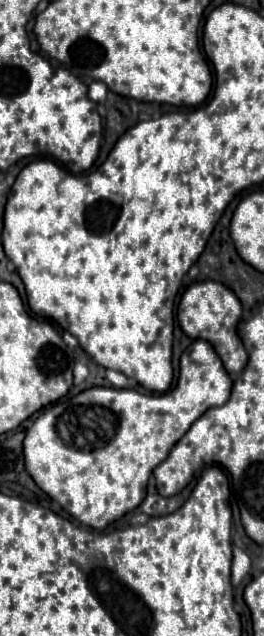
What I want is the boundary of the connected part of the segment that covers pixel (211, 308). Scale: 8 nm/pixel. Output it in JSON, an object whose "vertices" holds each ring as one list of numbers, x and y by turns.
{"vertices":[[202,281,202,283,190,285,178,303,178,323,180,323,182,331,190,339,208,341,214,347,214,351,218,353,218,357,222,359,224,369,228,373,240,373,248,359,248,353,246,353,242,341,238,339,238,331,236,331,238,319,242,319,242,305,240,305,238,297,228,287,224,287,222,283,216,283,216,281]]}

